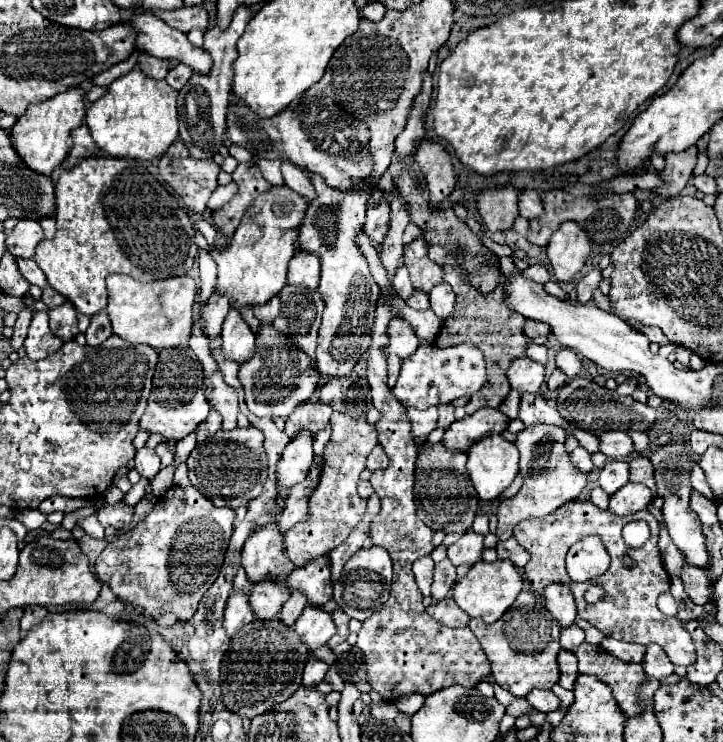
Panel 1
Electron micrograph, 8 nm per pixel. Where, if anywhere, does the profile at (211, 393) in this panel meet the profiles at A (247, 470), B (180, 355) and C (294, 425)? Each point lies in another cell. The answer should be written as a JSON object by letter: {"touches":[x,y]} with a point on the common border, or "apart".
{"A":{"touches":[229,429]},"B":{"touches":[205,395]},"C":"apart"}

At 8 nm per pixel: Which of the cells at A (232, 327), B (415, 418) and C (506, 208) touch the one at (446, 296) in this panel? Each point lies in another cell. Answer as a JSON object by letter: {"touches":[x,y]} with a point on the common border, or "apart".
{"A":"apart","B":"apart","C":"apart"}

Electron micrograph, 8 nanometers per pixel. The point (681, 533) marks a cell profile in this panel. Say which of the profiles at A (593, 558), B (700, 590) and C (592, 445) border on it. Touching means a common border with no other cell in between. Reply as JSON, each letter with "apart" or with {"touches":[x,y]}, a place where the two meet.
{"A":"apart","B":{"touches":[697,567]},"C":"apart"}

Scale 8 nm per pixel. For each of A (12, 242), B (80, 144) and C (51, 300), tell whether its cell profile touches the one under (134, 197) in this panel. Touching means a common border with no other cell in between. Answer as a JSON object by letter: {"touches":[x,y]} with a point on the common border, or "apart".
{"A":{"touches":[37,246]},"B":{"touches":[86,157]},"C":{"touches":[57,292]}}

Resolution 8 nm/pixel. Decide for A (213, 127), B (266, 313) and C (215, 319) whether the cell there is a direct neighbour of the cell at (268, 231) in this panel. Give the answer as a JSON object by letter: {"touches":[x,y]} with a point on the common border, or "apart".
{"A":"apart","B":{"touches":[265,302]},"C":{"touches":[224,298]}}

